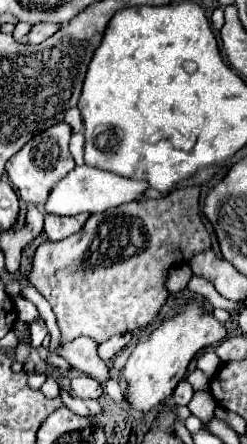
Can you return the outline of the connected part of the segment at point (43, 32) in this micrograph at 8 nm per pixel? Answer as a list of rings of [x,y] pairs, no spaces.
[[[39,23],[39,25],[35,25],[35,27],[29,31],[29,35],[27,35],[27,43],[31,43],[31,45],[35,45],[35,43],[43,43],[43,41],[49,39],[51,35],[55,35],[57,31],[59,31],[57,25],[51,25],[51,23]]]

